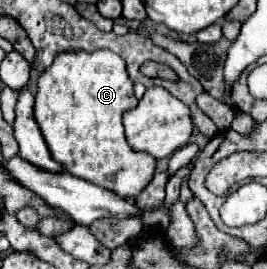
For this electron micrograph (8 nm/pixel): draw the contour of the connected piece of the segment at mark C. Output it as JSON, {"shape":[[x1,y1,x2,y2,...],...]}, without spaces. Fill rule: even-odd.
{"shape":[[61,53,39,77,39,91,35,95,35,121,47,141,53,159,59,161,67,173,101,185,119,197,133,199,143,191,155,173,155,159,131,151,125,141,121,117,135,105,137,99,133,95,133,83,125,71,125,61,117,53]]}

